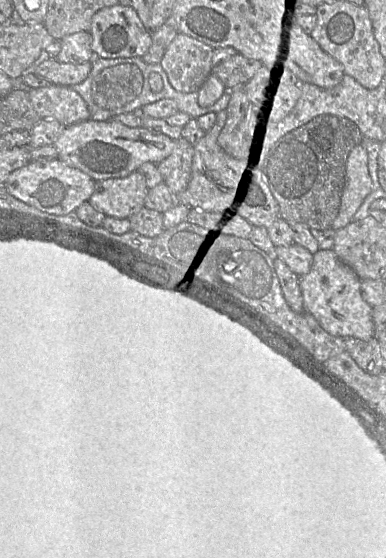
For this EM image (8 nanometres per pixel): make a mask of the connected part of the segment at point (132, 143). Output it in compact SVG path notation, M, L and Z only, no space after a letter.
M90 119L64 127L53 145L59 160L81 170L97 182L124 178L145 162L161 162L171 154L175 141L162 133L151 132L143 127L128 127L114 120Z

